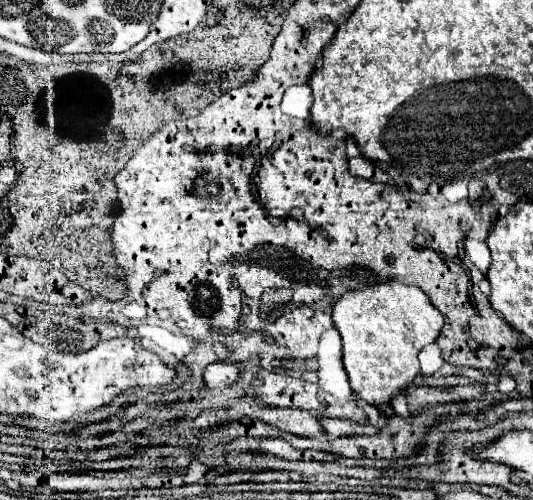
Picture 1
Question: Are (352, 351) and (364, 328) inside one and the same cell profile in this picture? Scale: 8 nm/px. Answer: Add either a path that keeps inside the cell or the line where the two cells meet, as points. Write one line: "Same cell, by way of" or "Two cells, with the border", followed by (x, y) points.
Same cell, by way of (361, 340)

